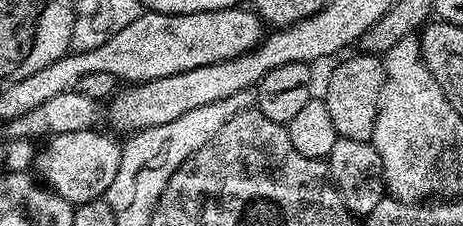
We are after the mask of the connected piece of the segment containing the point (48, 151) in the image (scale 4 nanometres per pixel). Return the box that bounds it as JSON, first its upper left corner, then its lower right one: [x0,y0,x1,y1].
[33,128,123,205]

